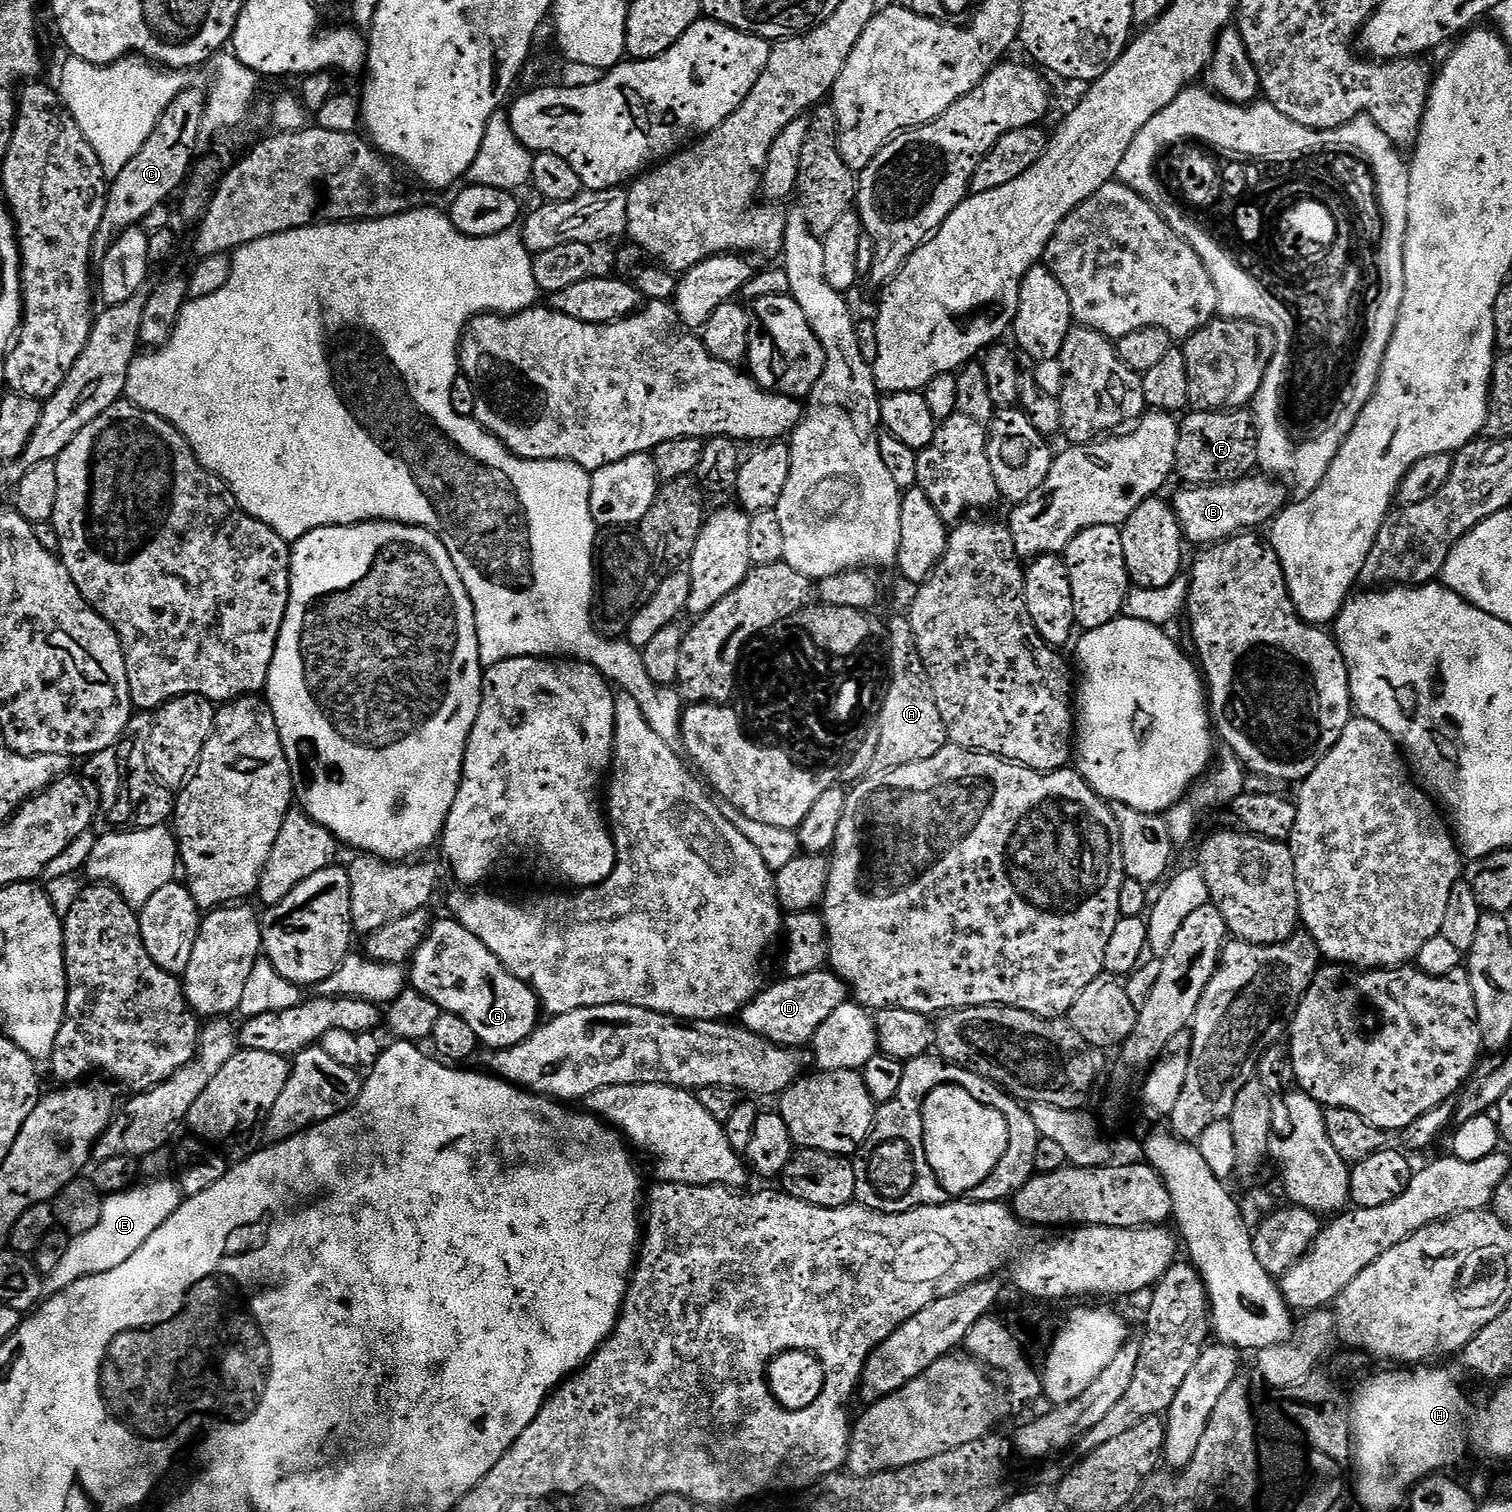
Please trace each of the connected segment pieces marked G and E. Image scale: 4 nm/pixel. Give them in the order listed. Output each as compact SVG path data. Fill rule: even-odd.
M437 919L433 923L428 937L413 953L410 961L411 987L436 1004L441 1012L458 1014L458 1018L463 1018L474 1029L477 1041L483 1047L485 1044L488 1050L518 1046L523 1040L527 1040L529 1034L536 1031L541 1023L542 1009L536 992L517 976L510 974L510 970L506 970L502 966L502 962L498 962L498 958L494 958L494 954L490 954L490 950L478 937L470 934L470 930L463 928L459 920L447 919Z
M148 1176L144 1181L133 1183L127 1192L119 1192L105 1199L102 1206L102 1218L98 1218L98 1226L94 1230L86 1230L86 1234L71 1237L68 1249L62 1257L62 1263L55 1270L50 1270L48 1276L43 1277L44 1296L57 1296L74 1282L87 1276L102 1274L106 1270L114 1270L114 1266L122 1266L174 1210L178 1210L182 1203L180 1185L168 1176Z

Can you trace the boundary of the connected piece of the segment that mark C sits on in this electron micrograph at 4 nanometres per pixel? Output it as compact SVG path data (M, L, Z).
M185 87L184 91L170 101L156 124L152 126L152 132L146 138L144 145L117 176L111 177L108 185L108 201L102 214L102 222L92 239L92 264L99 266L104 261L106 254L117 236L127 228L139 225L154 206L165 203L172 191L181 187L182 181L190 171L193 163L192 147L200 136L200 128L205 127L204 110L206 96L202 91Z

